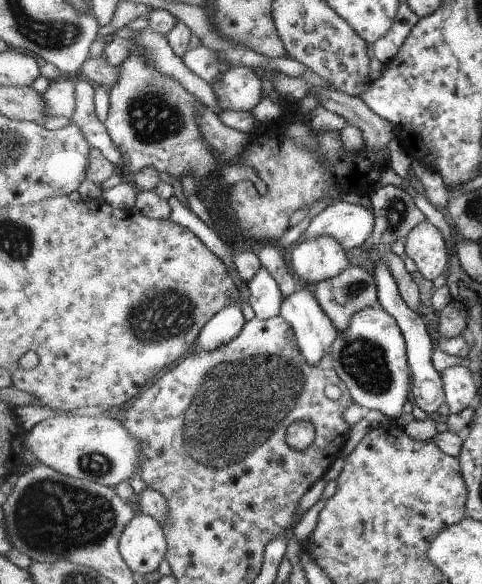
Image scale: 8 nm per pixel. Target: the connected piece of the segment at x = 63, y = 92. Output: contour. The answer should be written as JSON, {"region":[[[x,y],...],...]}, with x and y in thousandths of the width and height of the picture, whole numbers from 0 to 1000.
{"region":[[[137,130],[129,137],[106,140],[89,161],[95,168],[93,205],[110,200],[135,200],[149,205],[158,195],[158,140],[156,130]]]}

